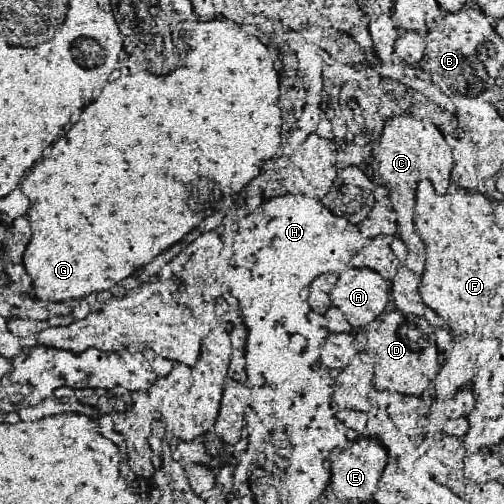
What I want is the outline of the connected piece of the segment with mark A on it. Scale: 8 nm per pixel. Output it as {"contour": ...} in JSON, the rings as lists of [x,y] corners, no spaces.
{"contour":[[[366,268],[346,270],[332,290],[334,306],[354,328],[364,328],[378,318],[388,300],[388,280]]]}

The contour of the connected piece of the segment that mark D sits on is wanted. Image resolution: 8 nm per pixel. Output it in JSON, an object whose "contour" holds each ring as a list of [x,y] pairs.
{"contour":[[[388,314],[380,320],[380,324],[372,330],[368,338],[368,352],[372,356],[372,364],[376,370],[374,388],[386,390],[390,394],[406,394],[406,396],[422,396],[436,372],[438,372],[438,350],[434,342],[434,328],[422,324],[420,320],[404,314]]]}

